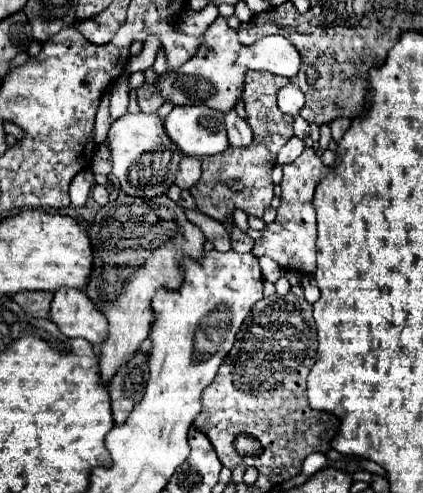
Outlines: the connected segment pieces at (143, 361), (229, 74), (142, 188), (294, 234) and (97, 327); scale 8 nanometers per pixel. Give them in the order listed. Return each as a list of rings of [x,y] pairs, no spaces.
[[[136,352],[126,366],[120,366],[108,384],[114,422],[122,424],[142,400],[148,382],[148,352]]]
[[[218,16],[214,24],[204,32],[206,44],[200,46],[194,58],[190,58],[178,72],[160,78],[160,92],[174,104],[204,104],[220,112],[232,110],[242,100],[244,76],[250,70],[272,70],[278,76],[294,78],[300,70],[300,54],[280,34],[262,38],[252,46],[238,42],[236,32],[226,24],[226,18]]]
[[[124,114],[112,122],[108,140],[112,154],[112,174],[118,180],[122,192],[128,196],[156,198],[166,194],[166,190],[174,184],[176,170],[184,154],[174,146],[174,142],[170,142],[158,114]]]
[[[306,148],[292,164],[284,166],[284,178],[280,182],[280,208],[272,224],[264,226],[262,238],[254,242],[254,256],[270,256],[282,270],[292,270],[300,274],[314,274],[316,270],[316,214],[312,206],[312,196],[316,184],[328,174],[328,168],[316,156],[312,148]]]
[[[60,288],[54,292],[50,320],[68,338],[82,336],[90,344],[102,344],[106,340],[106,316],[98,312],[94,302],[86,298],[82,290]]]

